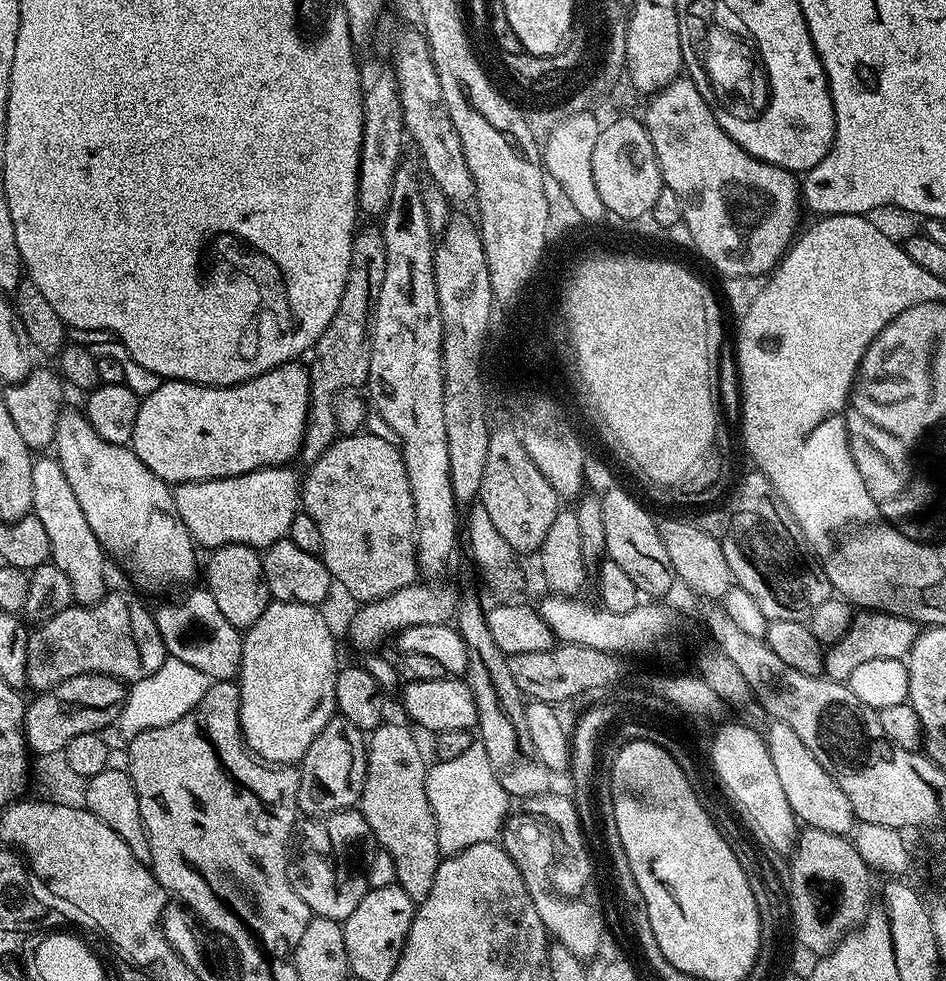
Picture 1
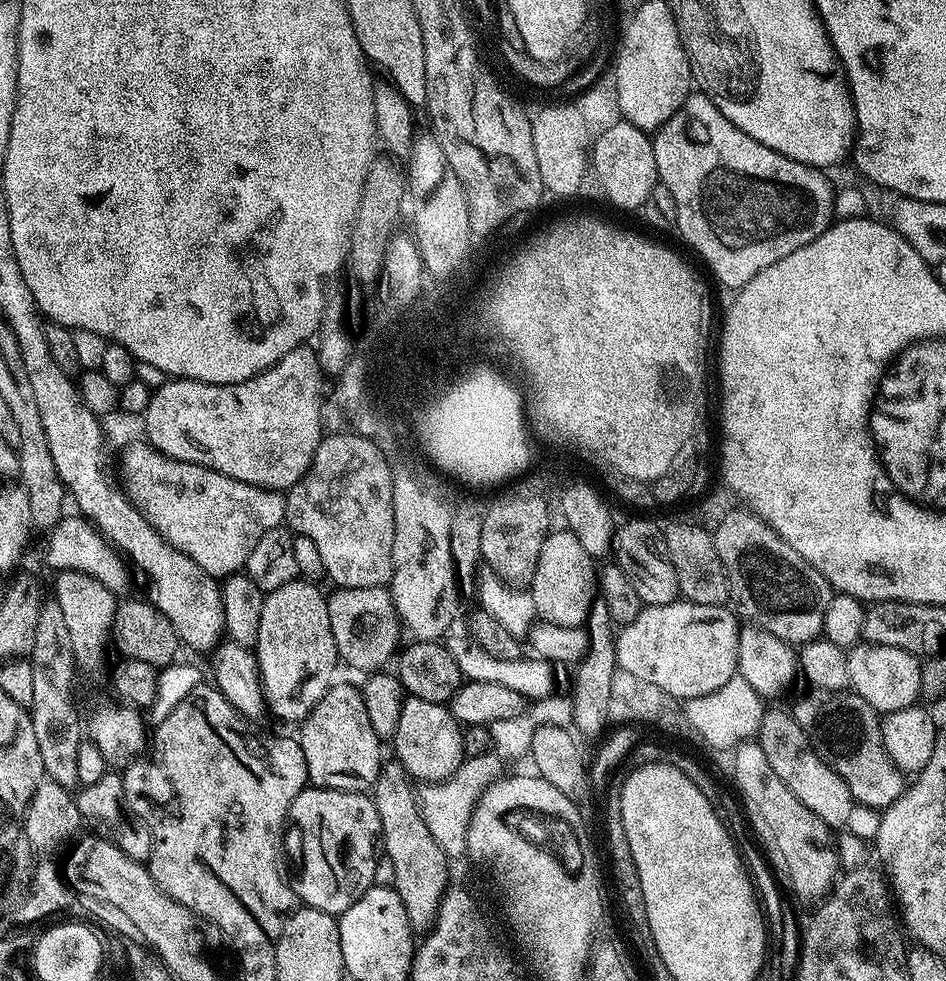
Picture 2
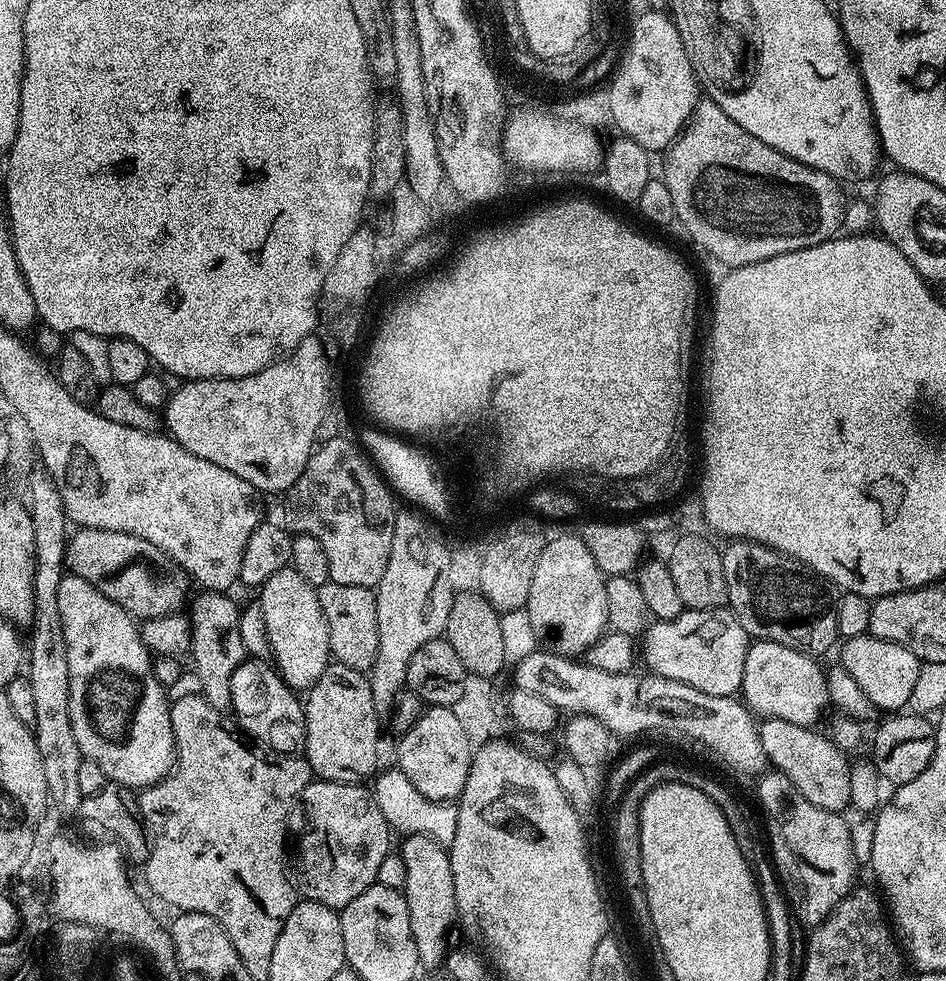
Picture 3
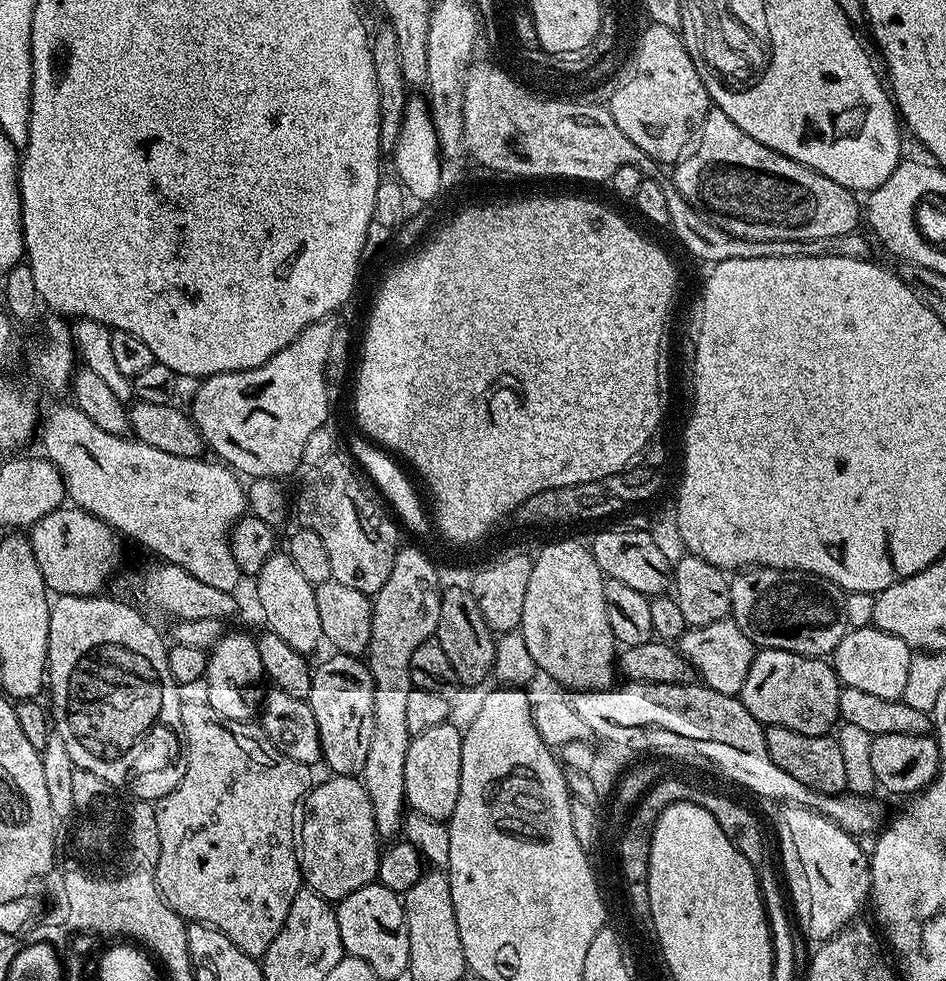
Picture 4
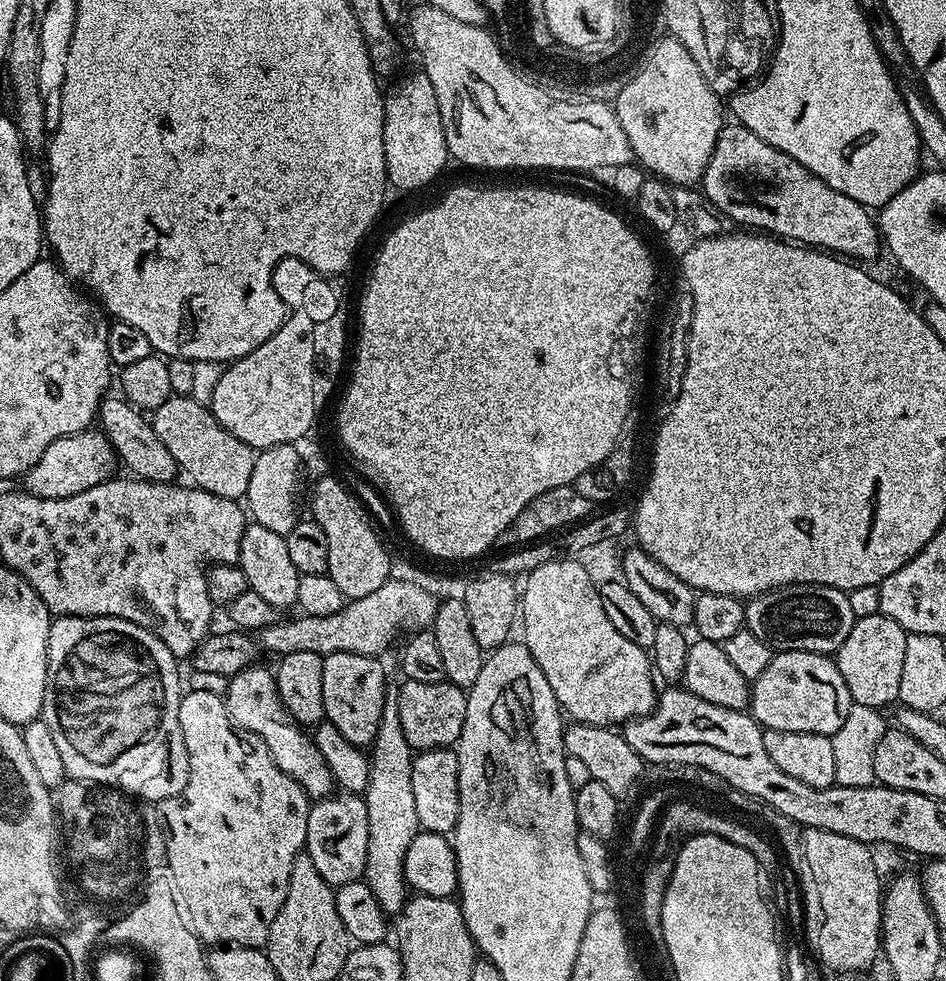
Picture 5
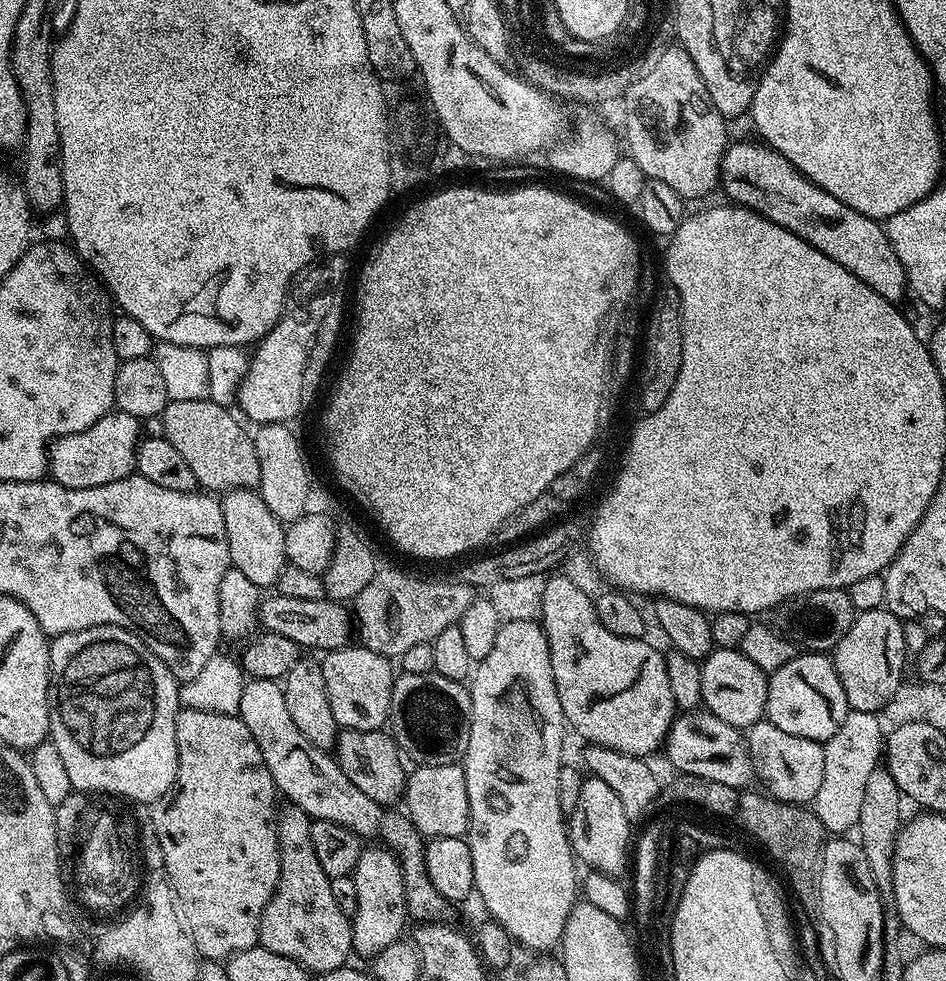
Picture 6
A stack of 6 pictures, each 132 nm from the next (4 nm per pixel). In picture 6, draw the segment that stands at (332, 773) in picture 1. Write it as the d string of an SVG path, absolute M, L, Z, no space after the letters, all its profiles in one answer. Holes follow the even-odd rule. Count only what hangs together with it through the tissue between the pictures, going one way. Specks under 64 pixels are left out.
M363 646L334 648L323 653L326 694L330 698L330 710L334 710L334 718L341 729L374 732L387 725L394 679L392 664L389 657L374 654L374 650Z

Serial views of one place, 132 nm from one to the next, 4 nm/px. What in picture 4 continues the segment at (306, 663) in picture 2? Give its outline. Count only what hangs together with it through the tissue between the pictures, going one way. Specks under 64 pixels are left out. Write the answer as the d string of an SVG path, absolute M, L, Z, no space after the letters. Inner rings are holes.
M277 550L262 566L254 578L256 584L256 600L264 611L267 627L286 646L305 654L312 654L319 644L322 644L322 622L318 619L318 606L314 603L315 587L306 582L306 577L295 568L294 562L283 551Z

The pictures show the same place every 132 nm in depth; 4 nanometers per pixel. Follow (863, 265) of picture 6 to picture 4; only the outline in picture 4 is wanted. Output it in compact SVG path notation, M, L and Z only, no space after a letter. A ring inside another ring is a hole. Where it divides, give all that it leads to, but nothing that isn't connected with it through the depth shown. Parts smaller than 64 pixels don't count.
M715 106L709 107L694 147L675 165L674 171L670 179L679 192L707 209L720 227L738 240L830 238L834 234L857 231L859 224L856 223L862 220L862 204L856 201L859 200L857 193L846 186L838 186L838 182L830 182L826 174L818 174L818 170L794 162L794 158L786 158L786 154L778 154L778 150L770 150L770 146L762 146L762 142L750 138L746 130L738 130L738 126Z

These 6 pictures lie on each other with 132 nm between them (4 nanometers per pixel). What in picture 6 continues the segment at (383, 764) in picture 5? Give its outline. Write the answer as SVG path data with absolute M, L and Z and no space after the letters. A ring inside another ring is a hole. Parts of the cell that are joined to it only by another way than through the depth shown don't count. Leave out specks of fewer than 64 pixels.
M365 847L360 853L356 869L352 871L352 881L358 890L356 913L352 921L352 950L358 957L371 958L386 946L397 943L404 932L404 920L409 919L408 907L404 905L404 879L400 873L400 863L388 848Z

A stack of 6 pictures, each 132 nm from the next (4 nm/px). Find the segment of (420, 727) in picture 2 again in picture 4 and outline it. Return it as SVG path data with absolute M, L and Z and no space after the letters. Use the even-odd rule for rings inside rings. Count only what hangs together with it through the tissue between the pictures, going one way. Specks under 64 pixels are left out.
M451 722L430 726L430 730L415 733L406 750L406 774L404 775L404 798L407 807L418 814L426 814L426 818L447 822L454 814L454 806L458 806L458 794L462 786L462 742L464 734Z

